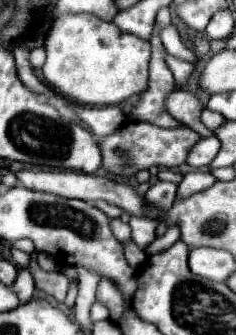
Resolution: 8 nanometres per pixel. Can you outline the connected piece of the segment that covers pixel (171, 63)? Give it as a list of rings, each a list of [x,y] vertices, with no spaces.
[[[166,53],[165,61],[178,86],[184,85],[194,72],[193,64],[179,60],[168,53]]]

